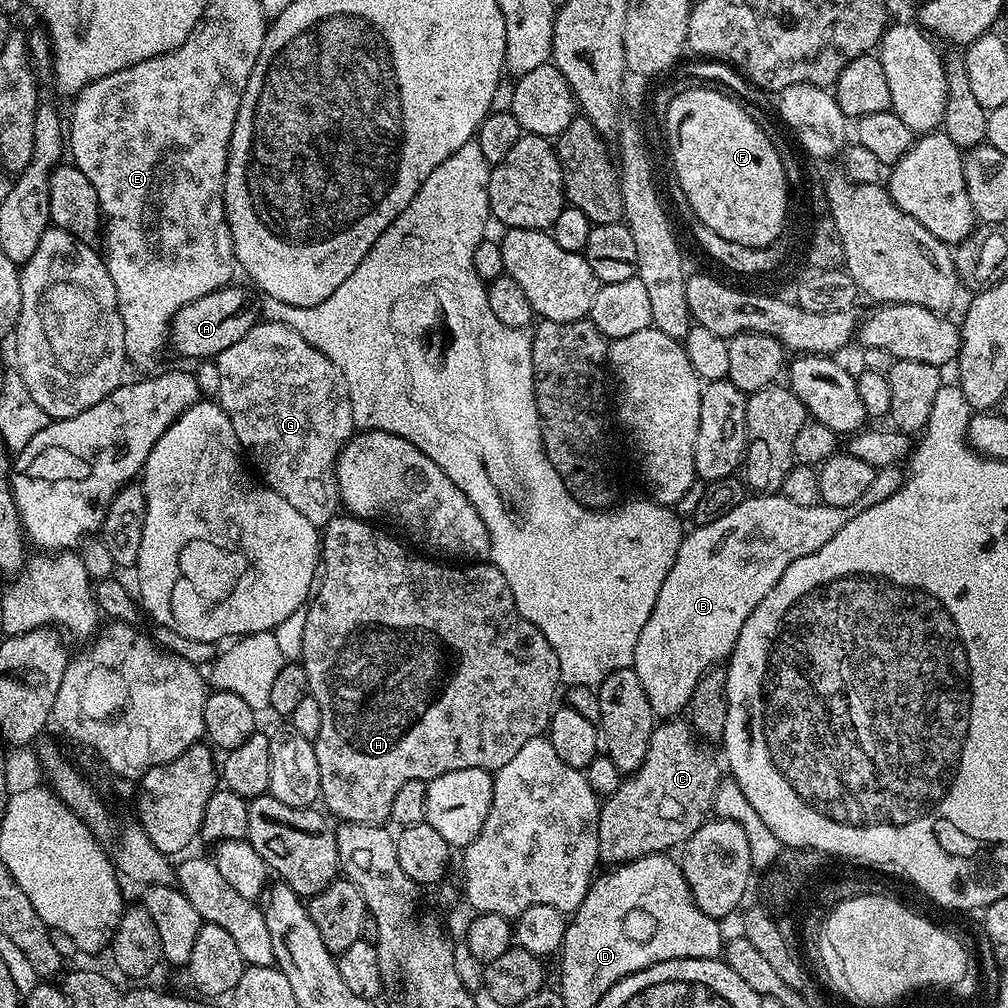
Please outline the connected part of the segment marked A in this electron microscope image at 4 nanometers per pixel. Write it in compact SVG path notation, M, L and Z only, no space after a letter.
M229 286L216 292L206 294L178 310L172 319L170 329L170 348L180 356L189 356L192 360L214 358L226 350L226 346L234 346L238 338L246 338L250 330L258 323L258 308L248 297L244 288Z

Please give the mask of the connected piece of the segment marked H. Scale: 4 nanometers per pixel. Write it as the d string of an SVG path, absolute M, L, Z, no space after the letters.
M338 514L325 526L320 551L326 575L323 576L322 590L315 592L306 605L305 626L302 629L299 663L306 670L309 693L322 709L322 727L318 729L318 738L314 742L318 758L320 800L333 817L337 816L337 821L345 824L383 825L391 817L394 794L398 794L406 782L427 782L454 770L471 768L496 773L502 766L506 766L506 762L510 762L510 758L514 758L514 754L518 754L518 750L522 750L522 746L526 746L526 742L547 733L557 703L556 687L562 684L560 663L558 654L554 654L554 646L546 642L542 630L538 630L534 622L520 613L506 578L502 578L502 570L498 570L491 562L459 564L441 562L424 554L412 556L413 549L403 539L395 540L391 534L391 531L375 523L360 520L351 514Z

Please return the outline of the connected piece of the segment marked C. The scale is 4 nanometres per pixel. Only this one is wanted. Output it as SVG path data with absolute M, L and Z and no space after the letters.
M668 718L657 723L640 769L621 779L624 781L609 794L608 801L600 804L598 854L601 865L628 864L643 856L671 853L709 819L711 812L708 811L720 788L722 764L704 744L707 743L692 731L687 719Z

